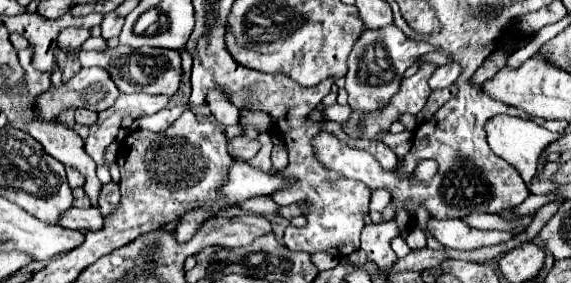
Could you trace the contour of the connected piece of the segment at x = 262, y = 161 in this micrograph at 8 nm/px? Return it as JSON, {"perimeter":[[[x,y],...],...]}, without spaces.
{"perimeter":[[[267,132],[259,134],[259,142],[261,142],[261,150],[251,160],[251,164],[255,164],[257,168],[263,168],[263,172],[265,172],[265,170],[271,170],[271,148],[273,148],[273,142],[271,142],[271,136]]]}

